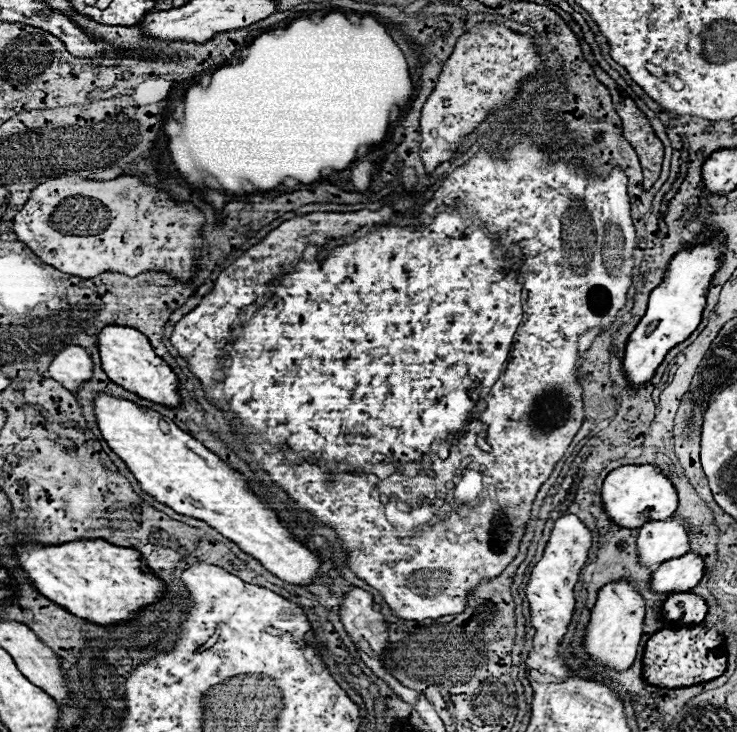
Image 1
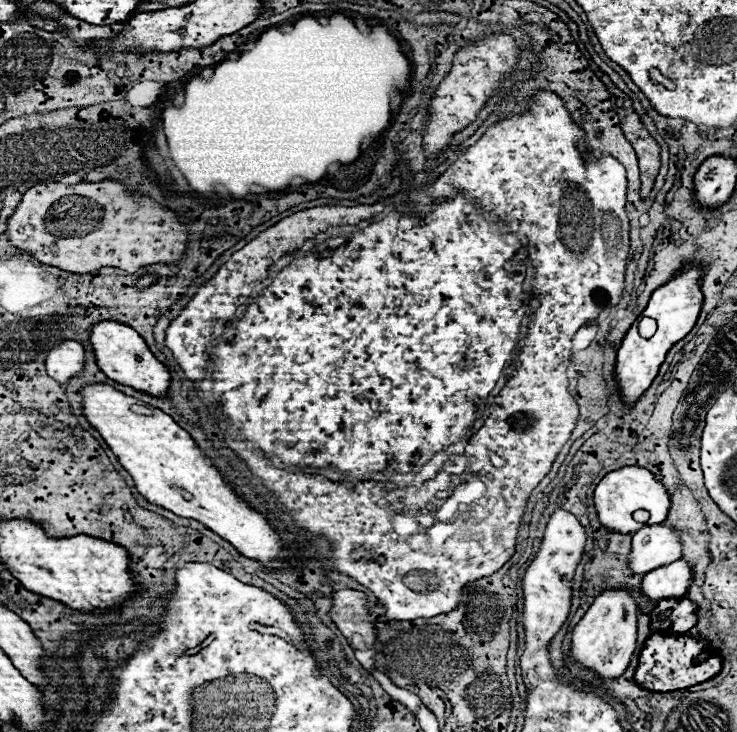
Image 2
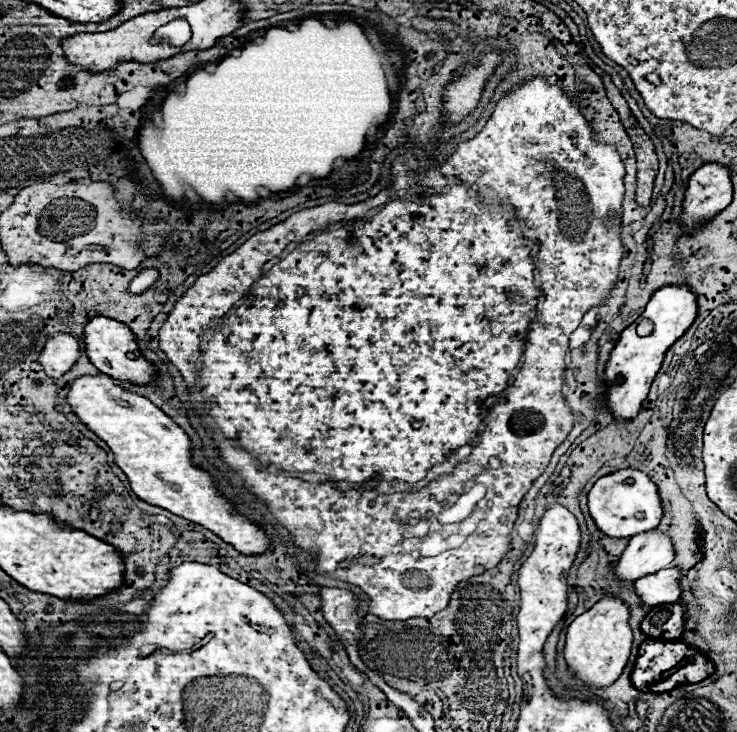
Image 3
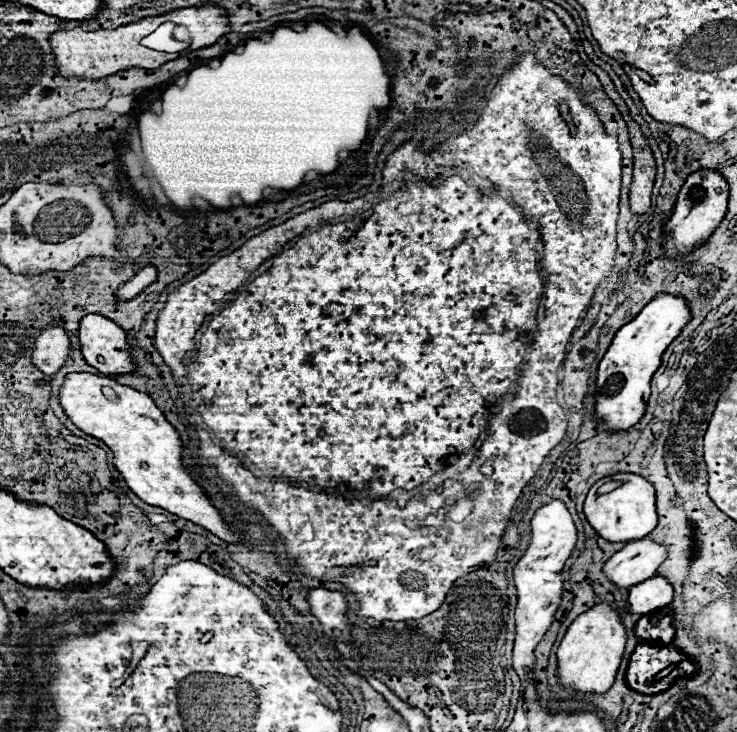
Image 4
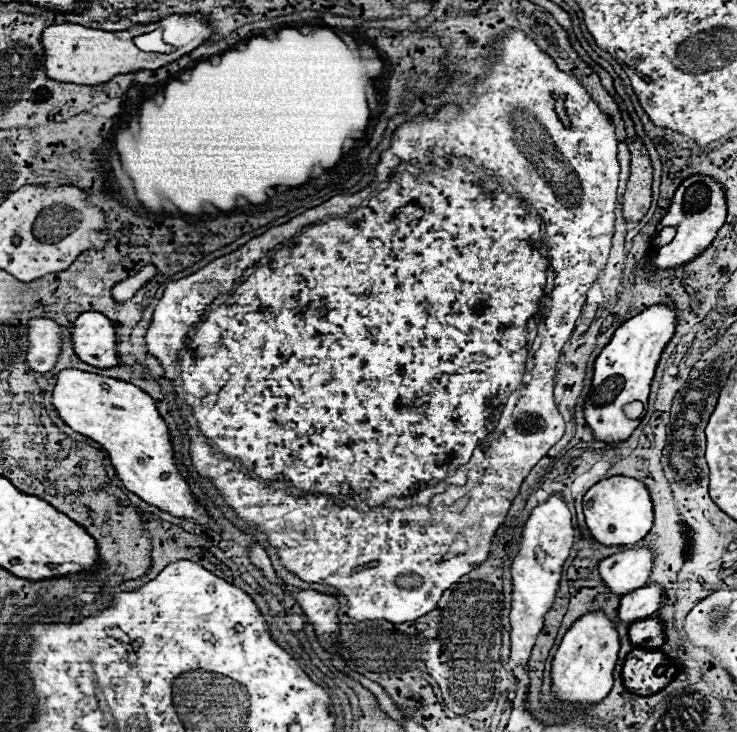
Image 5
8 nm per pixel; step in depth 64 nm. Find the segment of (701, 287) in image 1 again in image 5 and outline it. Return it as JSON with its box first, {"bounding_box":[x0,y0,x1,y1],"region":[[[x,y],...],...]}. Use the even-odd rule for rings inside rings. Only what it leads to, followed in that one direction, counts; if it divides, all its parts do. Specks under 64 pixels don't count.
{"bounding_box":[582,306,676,444],"region":[[[650,306],[642,314],[624,322],[604,346],[600,356],[594,362],[592,390],[588,392],[586,404],[582,406],[584,420],[592,428],[594,440],[604,444],[624,442],[632,436],[640,420],[628,420],[622,412],[622,406],[628,402],[648,402],[650,382],[654,378],[656,364],[668,338],[674,336],[676,314],[672,306]]]}

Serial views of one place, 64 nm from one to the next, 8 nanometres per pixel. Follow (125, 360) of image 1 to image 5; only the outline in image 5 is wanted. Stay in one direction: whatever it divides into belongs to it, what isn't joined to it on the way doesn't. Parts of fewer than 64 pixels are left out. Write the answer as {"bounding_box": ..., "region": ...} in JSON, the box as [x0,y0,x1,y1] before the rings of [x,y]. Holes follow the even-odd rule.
{"bounding_box":[70,312,120,368],"region":[[[82,312],[74,320],[70,340],[76,356],[90,366],[112,368],[120,364],[112,322],[100,312]]]}

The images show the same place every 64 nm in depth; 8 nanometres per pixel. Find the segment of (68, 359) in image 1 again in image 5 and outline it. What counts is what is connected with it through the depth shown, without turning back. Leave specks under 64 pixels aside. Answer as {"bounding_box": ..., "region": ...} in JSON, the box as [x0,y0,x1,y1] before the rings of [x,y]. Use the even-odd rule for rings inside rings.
{"bounding_box":[26,318,60,372],"region":[[[32,318],[28,322],[26,364],[34,372],[50,372],[60,354],[60,326],[50,318]]]}

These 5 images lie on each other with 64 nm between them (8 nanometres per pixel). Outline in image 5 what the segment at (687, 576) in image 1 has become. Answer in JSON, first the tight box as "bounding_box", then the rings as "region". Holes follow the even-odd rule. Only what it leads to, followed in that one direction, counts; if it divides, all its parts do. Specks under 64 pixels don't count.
{"bounding_box":[618,584,662,622],"region":[[[648,584],[642,590],[636,590],[634,594],[626,594],[626,598],[620,598],[618,620],[620,622],[642,620],[648,618],[652,612],[656,612],[660,606],[662,606],[662,588]]]}

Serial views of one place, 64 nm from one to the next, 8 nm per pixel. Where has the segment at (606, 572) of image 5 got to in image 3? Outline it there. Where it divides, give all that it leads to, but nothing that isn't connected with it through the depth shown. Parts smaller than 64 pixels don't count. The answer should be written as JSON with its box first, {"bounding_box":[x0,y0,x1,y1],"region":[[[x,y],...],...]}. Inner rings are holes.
{"bounding_box":[612,530,674,582],"region":[[[652,530],[630,538],[626,550],[620,554],[612,570],[618,576],[618,580],[634,582],[638,578],[662,570],[672,560],[674,560],[672,542],[666,538],[666,534]]]}

